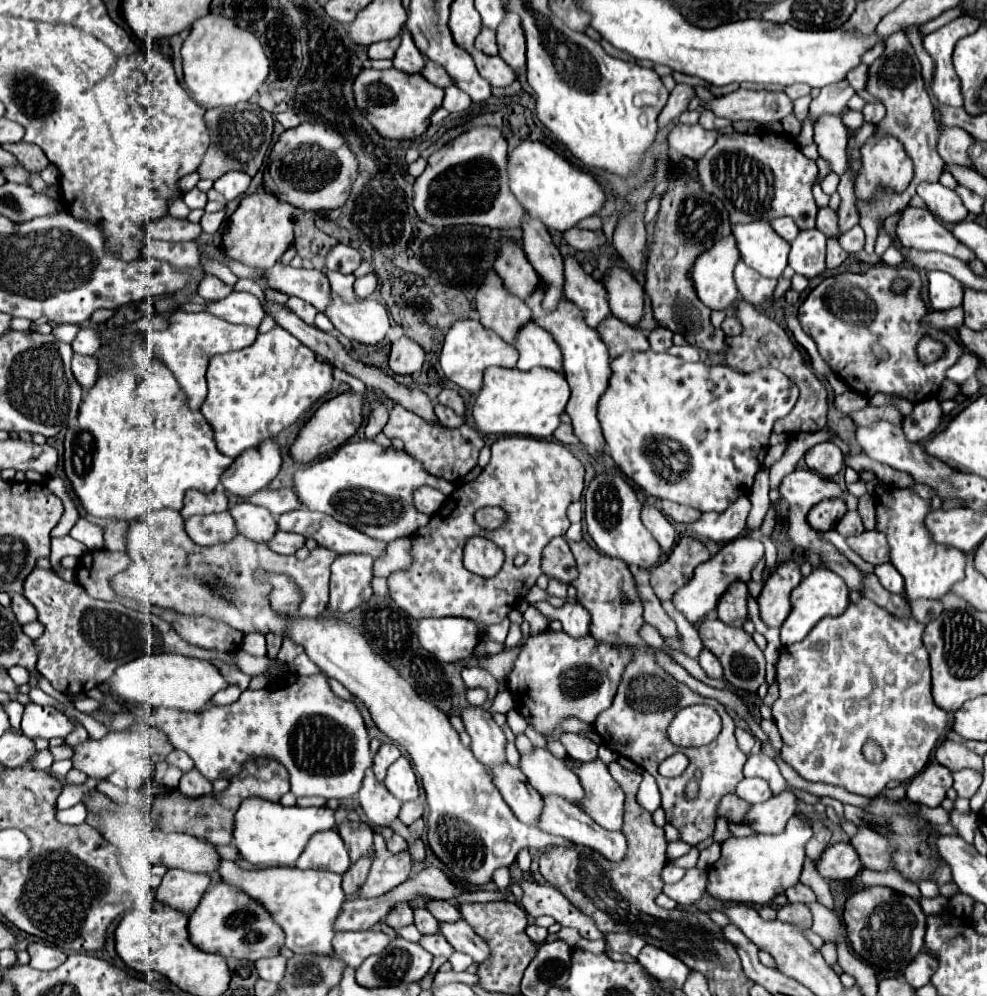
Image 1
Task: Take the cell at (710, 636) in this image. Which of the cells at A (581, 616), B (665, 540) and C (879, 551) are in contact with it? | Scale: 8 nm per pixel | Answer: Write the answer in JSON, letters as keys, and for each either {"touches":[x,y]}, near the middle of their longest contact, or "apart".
{"A":"apart","B":"apart","C":"apart"}

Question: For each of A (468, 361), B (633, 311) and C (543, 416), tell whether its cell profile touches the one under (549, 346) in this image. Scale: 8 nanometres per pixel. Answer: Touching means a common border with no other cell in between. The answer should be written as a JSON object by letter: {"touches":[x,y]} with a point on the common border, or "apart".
{"A":{"touches":[518,356]},"B":"apart","C":{"touches":[540,366]}}

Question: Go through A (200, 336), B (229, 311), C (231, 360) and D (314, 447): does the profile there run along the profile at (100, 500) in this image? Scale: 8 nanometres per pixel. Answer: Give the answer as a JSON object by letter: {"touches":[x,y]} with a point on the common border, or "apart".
{"A":{"touches":[170,372]},"B":"apart","C":{"touches":[214,437]},"D":"apart"}

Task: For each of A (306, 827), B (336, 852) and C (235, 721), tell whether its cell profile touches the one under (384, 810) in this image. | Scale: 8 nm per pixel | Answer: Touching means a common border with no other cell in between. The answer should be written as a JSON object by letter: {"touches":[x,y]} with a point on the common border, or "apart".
{"A":"apart","B":"apart","C":{"touches":[361,782]}}

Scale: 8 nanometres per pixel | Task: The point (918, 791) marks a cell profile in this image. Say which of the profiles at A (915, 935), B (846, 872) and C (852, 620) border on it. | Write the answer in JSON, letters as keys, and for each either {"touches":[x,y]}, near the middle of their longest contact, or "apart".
{"A":"apart","B":"apart","C":{"touches":[918,773]}}

